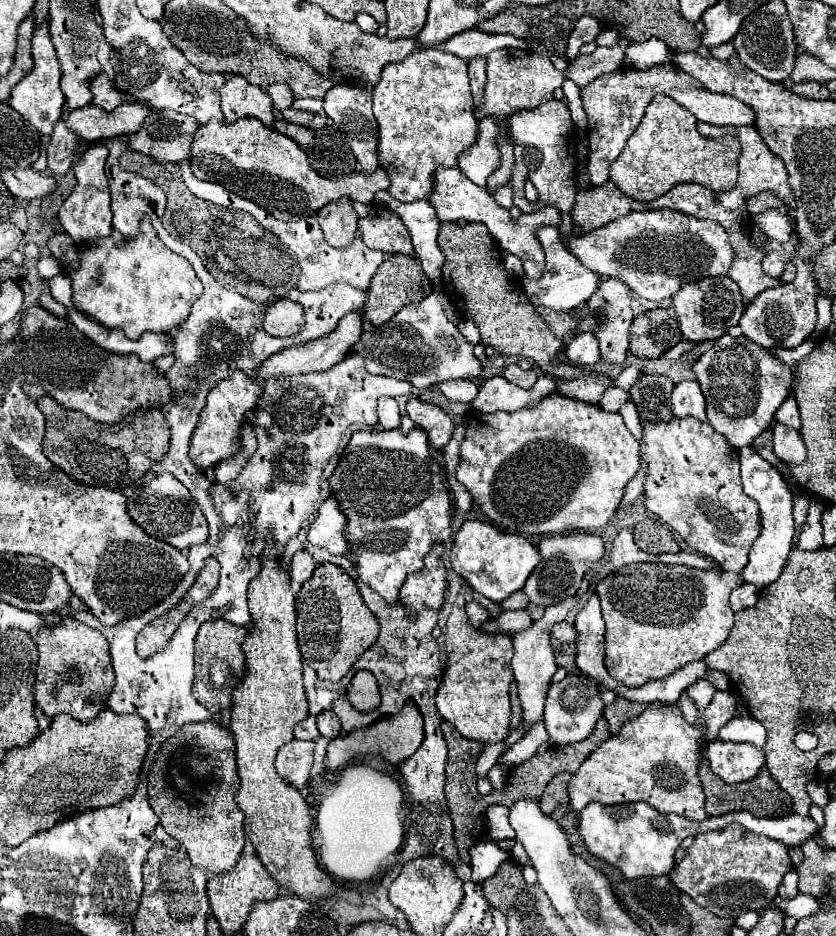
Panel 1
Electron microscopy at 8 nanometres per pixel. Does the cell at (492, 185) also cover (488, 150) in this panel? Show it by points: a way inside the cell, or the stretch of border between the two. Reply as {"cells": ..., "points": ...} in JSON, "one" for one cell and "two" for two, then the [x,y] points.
{"cells":"two","points":[[486,188],[490,175],[496,172],[497,168],[501,165],[498,139],[503,134]]}

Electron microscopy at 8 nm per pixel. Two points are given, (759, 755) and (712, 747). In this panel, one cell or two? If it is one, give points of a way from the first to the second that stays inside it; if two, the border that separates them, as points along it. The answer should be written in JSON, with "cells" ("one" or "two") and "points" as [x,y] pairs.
{"cells":"one","points":[[722,748]]}

